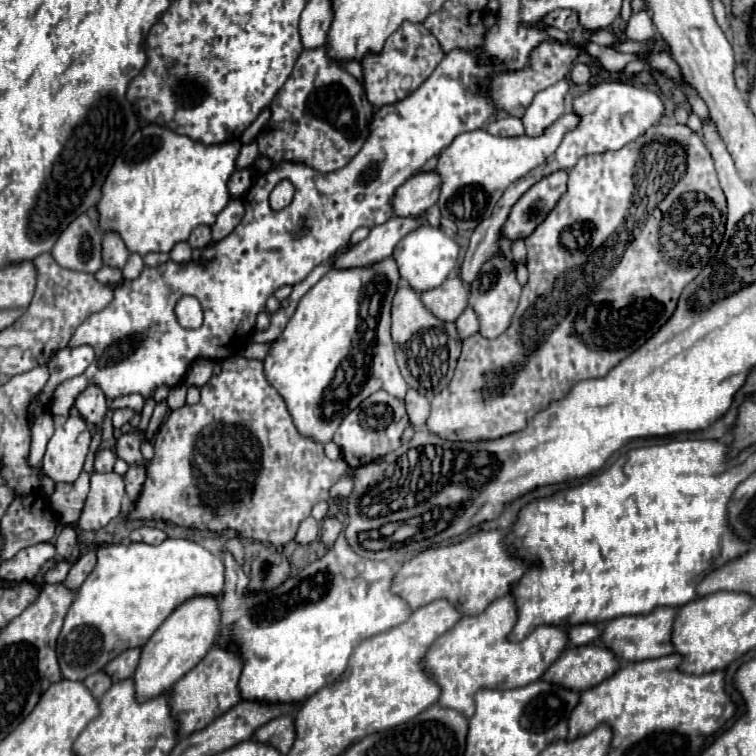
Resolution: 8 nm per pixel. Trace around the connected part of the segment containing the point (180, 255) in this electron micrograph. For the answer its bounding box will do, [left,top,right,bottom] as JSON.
[171,243,191,263]

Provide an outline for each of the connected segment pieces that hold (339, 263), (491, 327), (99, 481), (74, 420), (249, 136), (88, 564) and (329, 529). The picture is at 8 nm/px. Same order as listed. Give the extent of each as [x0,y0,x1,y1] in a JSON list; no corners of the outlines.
[[333,217,419,269],[469,257,521,337],[79,473,125,531],[41,413,91,483],[241,109,269,143],[63,549,95,589],[321,517,343,549]]

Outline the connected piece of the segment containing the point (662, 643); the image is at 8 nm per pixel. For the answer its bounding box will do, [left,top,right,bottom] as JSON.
[601,607,677,661]

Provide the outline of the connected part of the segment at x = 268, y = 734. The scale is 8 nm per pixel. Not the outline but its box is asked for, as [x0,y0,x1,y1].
[253,715,295,753]

